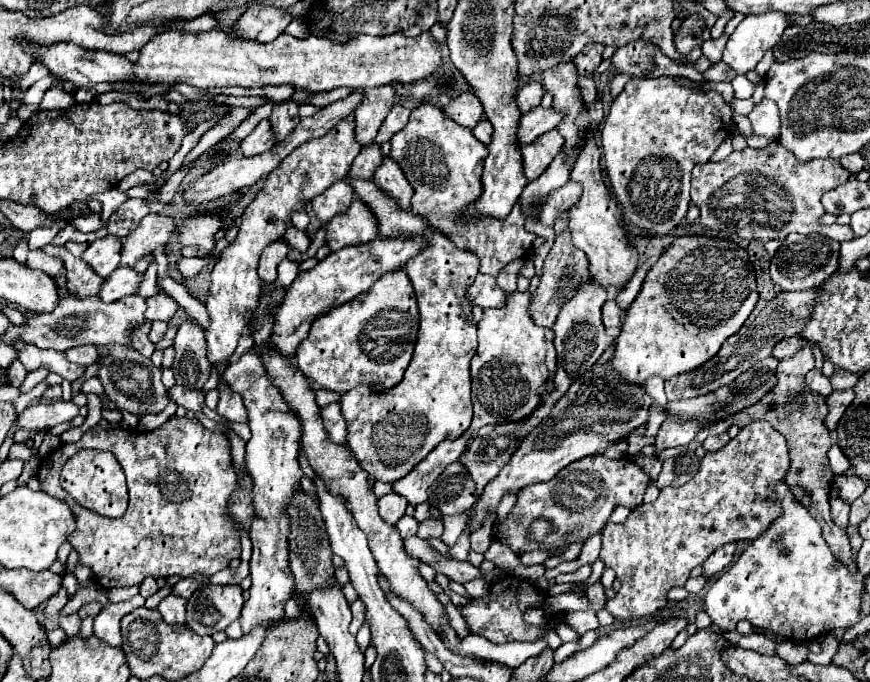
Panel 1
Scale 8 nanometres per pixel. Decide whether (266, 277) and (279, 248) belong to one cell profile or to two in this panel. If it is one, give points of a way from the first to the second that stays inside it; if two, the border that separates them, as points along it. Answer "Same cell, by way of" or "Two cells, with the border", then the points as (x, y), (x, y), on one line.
Same cell, by way of (270, 261)

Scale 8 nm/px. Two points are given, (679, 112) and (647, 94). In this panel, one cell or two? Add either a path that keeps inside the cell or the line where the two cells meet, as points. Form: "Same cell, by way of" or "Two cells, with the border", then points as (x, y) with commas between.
Same cell, by way of (676, 111)

